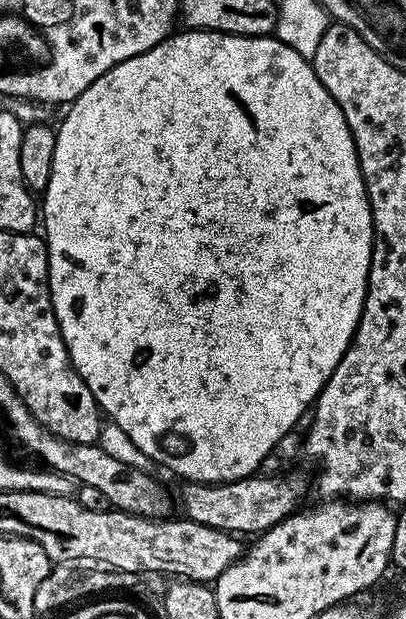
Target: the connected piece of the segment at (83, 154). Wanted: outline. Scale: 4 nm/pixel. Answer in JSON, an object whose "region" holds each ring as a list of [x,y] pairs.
{"region":[[[188,29],[188,30],[187,30],[187,31],[183,31],[183,32],[184,32],[184,33],[180,33],[180,32],[181,32],[181,31],[176,31],[176,32],[173,32],[173,33],[172,33],[172,34],[171,34],[171,35],[169,35],[169,37],[168,37],[168,38],[167,38],[167,39],[165,39],[165,41],[159,41],[159,43],[158,43],[158,44],[156,44],[156,45],[155,45],[155,46],[154,46],[154,47],[150,47],[150,51],[146,51],[146,52],[145,52],[145,53],[139,53],[139,54],[138,54],[138,55],[134,55],[134,56],[133,56],[133,57],[131,57],[131,58],[130,58],[130,59],[126,59],[126,60],[125,60],[125,61],[123,61],[123,62],[122,62],[122,63],[118,63],[118,64],[117,64],[117,65],[115,65],[115,66],[114,66],[114,67],[110,67],[110,71],[106,71],[106,72],[105,72],[105,73],[103,73],[103,74],[102,74],[102,76],[101,76],[101,77],[99,77],[99,78],[98,78],[98,79],[94,79],[94,83],[90,83],[90,87],[86,87],[86,91],[82,91],[82,95],[78,95],[78,96],[77,96],[77,97],[76,97],[76,99],[75,99],[75,101],[73,101],[73,102],[71,102],[71,104],[69,104],[69,105],[68,105],[68,106],[67,106],[67,109],[68,109],[68,114],[66,114],[66,115],[65,115],[65,117],[64,117],[64,122],[62,122],[62,123],[61,123],[61,125],[60,125],[60,127],[59,127],[59,126],[58,126],[58,128],[57,128],[57,129],[56,129],[56,130],[55,130],[55,135],[56,135],[56,142],[55,142],[55,143],[54,143],[54,157],[53,157],[53,166],[52,166],[52,167],[50,167],[50,177],[49,177],[49,185],[48,185],[48,186],[47,186],[47,187],[45,187],[45,189],[44,189],[44,191],[43,191],[43,192],[42,192],[42,229],[43,229],[43,225],[44,225],[44,230],[42,230],[42,236],[43,236],[43,238],[44,238],[44,244],[45,244],[45,245],[47,245],[47,246],[48,246],[48,290],[50,290],[50,292],[51,292],[51,293],[52,293],[52,306],[53,306],[53,307],[54,307],[54,311],[55,311],[55,312],[56,312],[56,318],[57,318],[57,319],[58,319],[58,323],[59,323],[59,324],[60,324],[60,334],[61,334],[61,335],[62,335],[62,339],[63,339],[63,340],[64,340],[64,342],[65,342],[65,343],[66,343],[66,347],[67,347],[67,348],[68,348],[68,360],[69,360],[69,362],[70,362],[70,364],[71,364],[71,366],[72,366],[72,368],[73,368],[73,369],[75,369],[75,371],[76,371],[76,374],[77,374],[77,375],[79,375],[79,377],[81,377],[81,379],[83,379],[83,381],[84,381],[84,382],[85,382],[85,383],[86,383],[86,387],[90,387],[90,391],[91,391],[91,392],[92,392],[92,394],[93,394],[93,395],[94,395],[94,399],[95,399],[95,400],[96,400],[96,403],[97,403],[97,405],[99,405],[99,406],[100,406],[100,408],[101,408],[101,410],[103,410],[103,412],[104,412],[104,413],[105,413],[105,414],[106,414],[106,417],[107,417],[107,420],[108,420],[108,421],[109,421],[109,422],[111,422],[111,424],[114,424],[114,425],[117,425],[117,426],[118,426],[118,427],[122,427],[122,431],[126,431],[126,435],[130,435],[130,439],[134,439],[134,447],[138,447],[138,451],[142,451],[142,452],[143,452],[143,453],[144,453],[144,454],[145,454],[145,455],[147,455],[147,456],[148,456],[148,460],[149,460],[149,462],[152,462],[152,463],[155,463],[155,464],[156,464],[156,461],[157,461],[157,463],[158,463],[158,464],[160,464],[160,465],[165,465],[165,467],[166,467],[166,468],[168,468],[168,469],[169,469],[169,471],[170,471],[170,472],[172,472],[172,473],[177,473],[177,475],[178,475],[178,476],[180,476],[180,477],[182,477],[182,478],[181,478],[181,479],[183,479],[183,480],[184,480],[184,481],[185,481],[185,482],[200,482],[200,483],[202,483],[202,484],[210,484],[210,485],[220,485],[220,484],[222,484],[222,483],[224,483],[224,482],[227,482],[227,481],[234,481],[234,480],[241,480],[241,479],[242,479],[242,478],[243,478],[243,477],[251,477],[251,476],[253,476],[253,474],[255,474],[255,473],[256,473],[256,472],[257,472],[257,470],[259,470],[259,469],[256,469],[256,468],[258,468],[258,467],[259,467],[259,465],[260,465],[260,464],[262,464],[262,463],[263,463],[263,461],[264,461],[264,460],[266,460],[266,459],[268,459],[268,460],[269,460],[269,458],[271,458],[271,457],[272,457],[272,456],[273,456],[273,449],[274,449],[274,447],[275,447],[275,444],[276,444],[276,443],[278,443],[278,441],[279,441],[279,440],[280,440],[280,439],[282,439],[282,437],[283,437],[283,436],[284,436],[284,435],[286,435],[286,434],[287,434],[287,433],[290,433],[290,432],[293,432],[293,430],[295,430],[295,429],[296,429],[296,428],[297,428],[297,426],[296,426],[296,424],[298,424],[298,423],[299,423],[299,421],[300,421],[300,416],[302,416],[302,415],[303,415],[303,413],[304,413],[304,412],[305,412],[305,413],[304,413],[304,416],[305,416],[305,414],[307,414],[307,413],[308,413],[308,412],[309,412],[309,409],[310,409],[310,406],[311,406],[311,405],[312,405],[312,404],[313,404],[313,402],[315,402],[315,400],[316,400],[316,398],[317,398],[317,397],[319,397],[319,396],[320,396],[320,392],[322,392],[322,390],[323,390],[323,389],[324,389],[324,385],[325,385],[325,384],[326,384],[326,382],[327,382],[327,381],[328,381],[328,380],[329,380],[329,379],[330,379],[330,375],[331,375],[331,374],[332,374],[332,372],[334,372],[334,371],[335,371],[335,370],[336,370],[336,368],[337,368],[337,367],[338,367],[338,363],[339,363],[339,362],[340,362],[340,360],[341,360],[341,359],[342,359],[342,355],[343,355],[343,354],[344,354],[344,353],[345,353],[345,352],[346,352],[346,351],[347,351],[347,350],[348,350],[348,347],[349,347],[349,345],[351,345],[351,343],[352,343],[352,336],[353,336],[353,335],[355,335],[355,333],[356,333],[356,328],[357,328],[357,327],[358,327],[358,323],[359,323],[359,322],[360,322],[360,316],[361,316],[361,315],[362,315],[362,311],[363,311],[363,310],[364,310],[364,296],[365,296],[365,295],[366,295],[366,291],[367,291],[367,290],[368,290],[368,272],[369,272],[369,271],[370,271],[370,267],[371,267],[371,266],[372,266],[372,238],[373,238],[373,236],[374,236],[374,234],[373,234],[373,231],[372,231],[372,208],[371,208],[371,207],[370,207],[370,203],[369,203],[369,202],[368,202],[368,189],[367,189],[367,187],[365,187],[365,186],[364,186],[364,176],[363,176],[363,175],[362,175],[362,171],[361,171],[361,170],[360,170],[360,160],[359,160],[359,159],[358,159],[358,155],[357,155],[357,154],[356,154],[356,144],[355,144],[355,143],[354,143],[354,139],[353,139],[353,138],[352,138],[352,132],[351,132],[351,131],[350,131],[350,127],[349,127],[349,126],[348,126],[348,124],[347,124],[347,123],[346,123],[346,115],[342,115],[342,107],[338,107],[338,103],[337,103],[337,102],[336,102],[336,100],[334,100],[334,98],[332,98],[332,96],[331,96],[331,95],[330,95],[330,91],[326,91],[326,87],[325,87],[325,86],[324,86],[324,84],[322,84],[322,83],[321,83],[321,82],[320,82],[320,80],[319,80],[319,79],[318,79],[318,75],[317,75],[317,74],[316,74],[316,73],[315,73],[315,72],[314,72],[314,70],[313,70],[313,69],[312,69],[312,63],[311,63],[311,60],[308,60],[308,59],[306,59],[306,58],[303,58],[303,57],[302,57],[302,55],[298,55],[298,53],[297,53],[297,52],[296,52],[296,51],[294,51],[294,49],[293,49],[293,47],[288,47],[288,46],[287,46],[287,45],[286,45],[286,43],[284,43],[284,42],[282,42],[282,41],[280,41],[280,40],[279,40],[279,38],[278,38],[278,37],[277,37],[277,36],[275,36],[275,35],[269,35],[269,36],[266,36],[266,37],[243,37],[243,36],[242,36],[242,35],[234,35],[234,34],[233,34],[233,33],[213,33],[213,32],[212,32],[212,30],[211,30],[211,29]]]}

